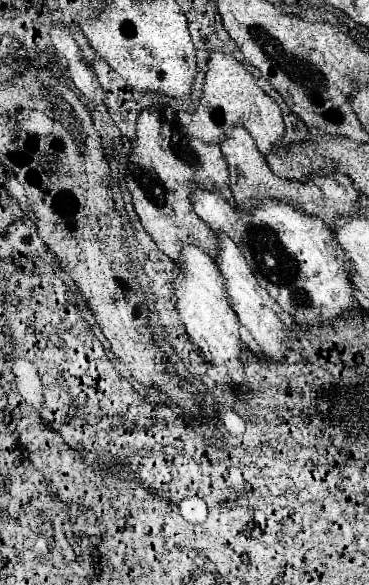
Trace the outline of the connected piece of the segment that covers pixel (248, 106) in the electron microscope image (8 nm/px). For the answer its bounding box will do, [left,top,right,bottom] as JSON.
[176,50,284,154]

